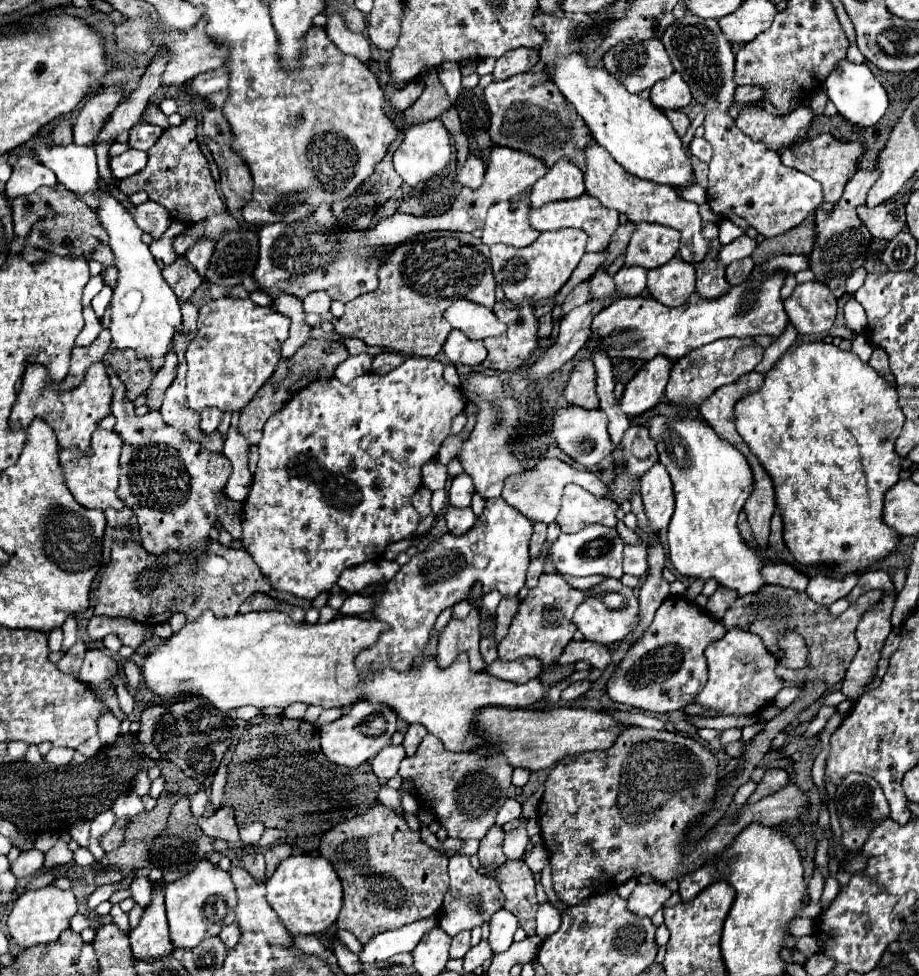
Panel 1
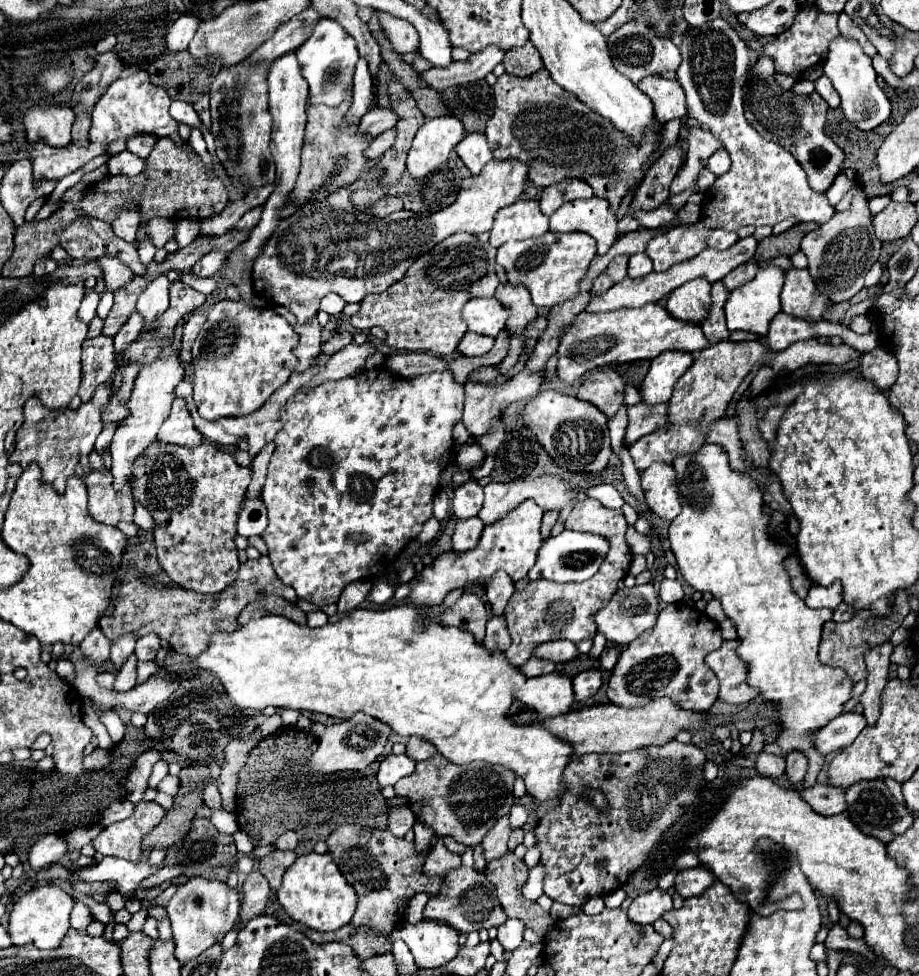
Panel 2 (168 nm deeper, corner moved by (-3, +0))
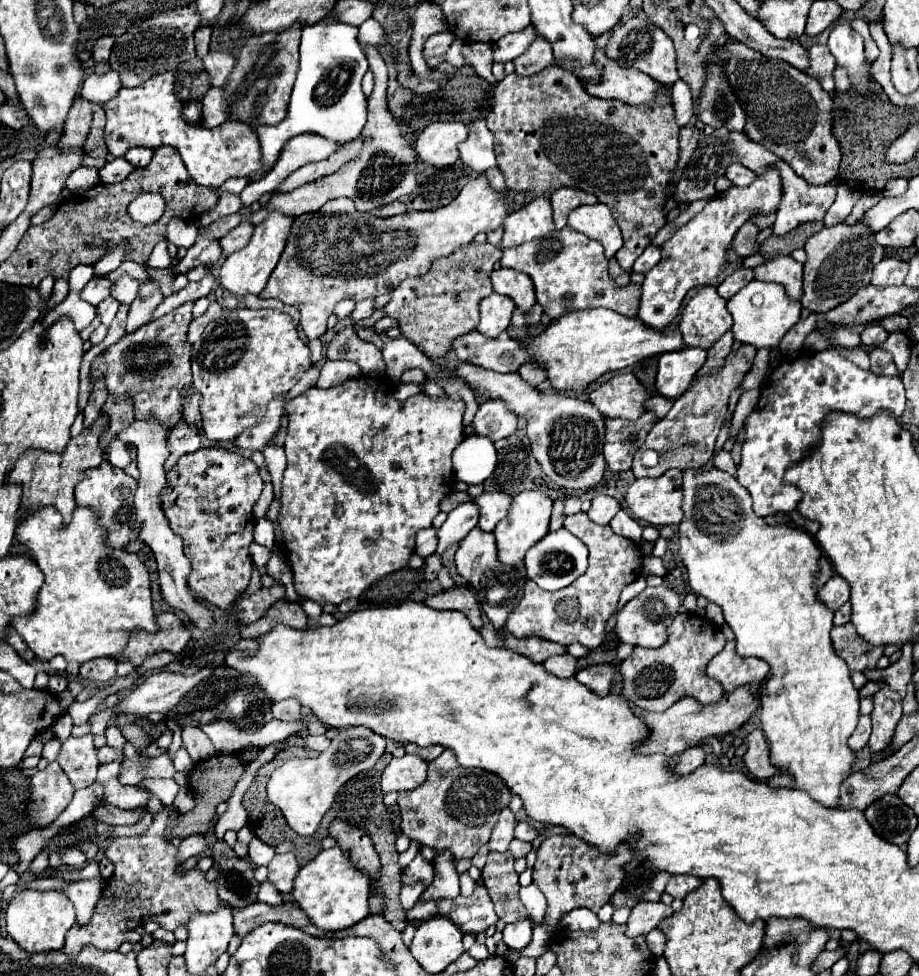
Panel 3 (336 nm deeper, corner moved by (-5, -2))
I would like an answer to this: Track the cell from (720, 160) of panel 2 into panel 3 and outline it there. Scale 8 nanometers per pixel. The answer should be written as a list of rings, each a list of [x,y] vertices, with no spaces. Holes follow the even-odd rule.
[[[731,163],[725,171],[725,177],[733,183],[733,185],[747,185],[751,183],[751,179],[755,179],[755,173],[747,167],[743,167],[741,163]]]

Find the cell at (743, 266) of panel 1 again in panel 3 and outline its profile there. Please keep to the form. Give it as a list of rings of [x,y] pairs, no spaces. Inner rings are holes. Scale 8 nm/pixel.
[[[741,267],[741,269],[737,269],[735,273],[731,273],[731,275],[717,287],[717,293],[719,293],[723,299],[731,299],[731,297],[733,297],[739,289],[743,289],[751,279],[753,279],[753,269]]]

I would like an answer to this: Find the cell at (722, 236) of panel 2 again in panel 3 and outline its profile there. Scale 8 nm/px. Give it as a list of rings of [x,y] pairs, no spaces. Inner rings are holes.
[[[747,221],[747,223],[735,233],[733,243],[731,243],[731,251],[735,251],[735,253],[741,255],[741,257],[753,255],[753,247],[755,247],[755,237],[757,237],[757,233],[759,233],[759,229],[757,229],[751,221]]]

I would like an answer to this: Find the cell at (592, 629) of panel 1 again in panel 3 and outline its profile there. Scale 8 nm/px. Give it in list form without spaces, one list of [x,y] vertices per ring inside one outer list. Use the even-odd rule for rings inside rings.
[[[669,585],[647,587],[637,597],[627,601],[623,609],[619,609],[615,633],[621,643],[641,645],[641,647],[661,647],[665,643],[667,623],[671,623],[671,619],[679,613],[679,609],[681,609],[681,599]]]

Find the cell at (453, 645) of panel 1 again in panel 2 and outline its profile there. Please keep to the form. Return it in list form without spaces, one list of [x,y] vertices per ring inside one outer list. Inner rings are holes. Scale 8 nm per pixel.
[[[463,593],[463,597],[449,609],[441,613],[443,625],[455,625],[461,629],[469,629],[475,635],[477,643],[483,643],[487,611],[483,601],[473,593]]]

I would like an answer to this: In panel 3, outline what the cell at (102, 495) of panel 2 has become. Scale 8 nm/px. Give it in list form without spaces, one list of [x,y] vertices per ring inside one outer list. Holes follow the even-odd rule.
[[[103,461],[99,467],[89,469],[85,473],[85,479],[77,483],[75,487],[75,499],[77,503],[89,505],[91,509],[95,509],[101,515],[101,523],[103,527],[109,531],[107,543],[111,547],[123,549],[129,541],[133,541],[137,537],[137,527],[135,527],[135,507],[131,503],[135,493],[135,479],[125,475],[123,469],[113,467],[111,463]]]

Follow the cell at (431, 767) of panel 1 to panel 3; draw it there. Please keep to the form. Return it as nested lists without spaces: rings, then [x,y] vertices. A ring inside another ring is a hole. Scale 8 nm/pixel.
[[[443,751],[429,763],[427,779],[413,791],[401,791],[397,805],[401,809],[401,831],[429,845],[435,851],[449,849],[455,859],[473,857],[491,837],[501,809],[511,801],[511,791],[495,773],[481,769],[465,769],[457,763],[451,751]]]

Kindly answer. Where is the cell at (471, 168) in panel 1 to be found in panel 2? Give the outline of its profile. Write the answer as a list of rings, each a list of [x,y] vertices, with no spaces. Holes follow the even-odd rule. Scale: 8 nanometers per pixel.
[[[467,133],[465,139],[455,147],[455,151],[473,175],[479,175],[481,169],[493,159],[491,147],[483,133]]]

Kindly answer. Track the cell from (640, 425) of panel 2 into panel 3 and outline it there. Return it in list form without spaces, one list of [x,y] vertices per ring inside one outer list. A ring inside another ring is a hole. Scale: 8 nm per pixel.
[[[645,411],[637,421],[605,419],[607,443],[603,455],[607,459],[609,471],[625,471],[631,467],[635,451],[645,443],[649,429],[657,423],[653,411]]]

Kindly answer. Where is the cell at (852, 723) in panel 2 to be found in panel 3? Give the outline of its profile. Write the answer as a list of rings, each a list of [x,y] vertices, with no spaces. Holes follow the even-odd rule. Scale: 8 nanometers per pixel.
[[[861,715],[861,717],[859,717],[859,725],[857,725],[857,729],[853,731],[853,735],[849,737],[847,745],[849,745],[853,751],[859,751],[861,747],[867,745],[869,735],[871,735],[871,717],[869,717],[869,715]]]

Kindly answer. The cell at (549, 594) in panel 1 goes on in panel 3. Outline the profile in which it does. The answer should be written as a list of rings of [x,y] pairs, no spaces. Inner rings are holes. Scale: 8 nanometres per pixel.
[[[583,511],[565,517],[563,527],[589,547],[587,573],[575,579],[575,583],[571,583],[569,587],[559,589],[555,593],[543,591],[527,579],[523,587],[523,597],[507,617],[505,629],[517,639],[541,637],[565,647],[571,643],[581,643],[589,649],[595,649],[605,639],[605,623],[615,613],[623,587],[633,583],[641,575],[643,555],[637,543],[613,533],[609,525],[593,523]]]

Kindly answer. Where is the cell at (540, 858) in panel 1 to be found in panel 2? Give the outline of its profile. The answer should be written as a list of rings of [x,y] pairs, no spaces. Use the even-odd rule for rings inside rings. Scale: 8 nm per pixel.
[[[541,863],[529,871],[529,879],[527,879],[527,883],[523,885],[523,895],[525,895],[529,901],[537,901],[537,899],[543,895],[543,873],[545,873],[545,871],[543,871]]]

